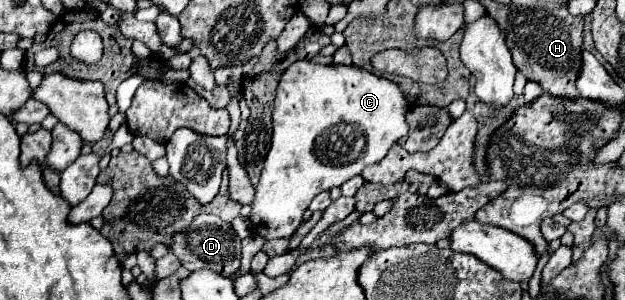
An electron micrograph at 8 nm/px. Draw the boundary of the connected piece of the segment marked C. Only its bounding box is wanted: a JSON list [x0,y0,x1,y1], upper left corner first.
[250,61,408,241]

